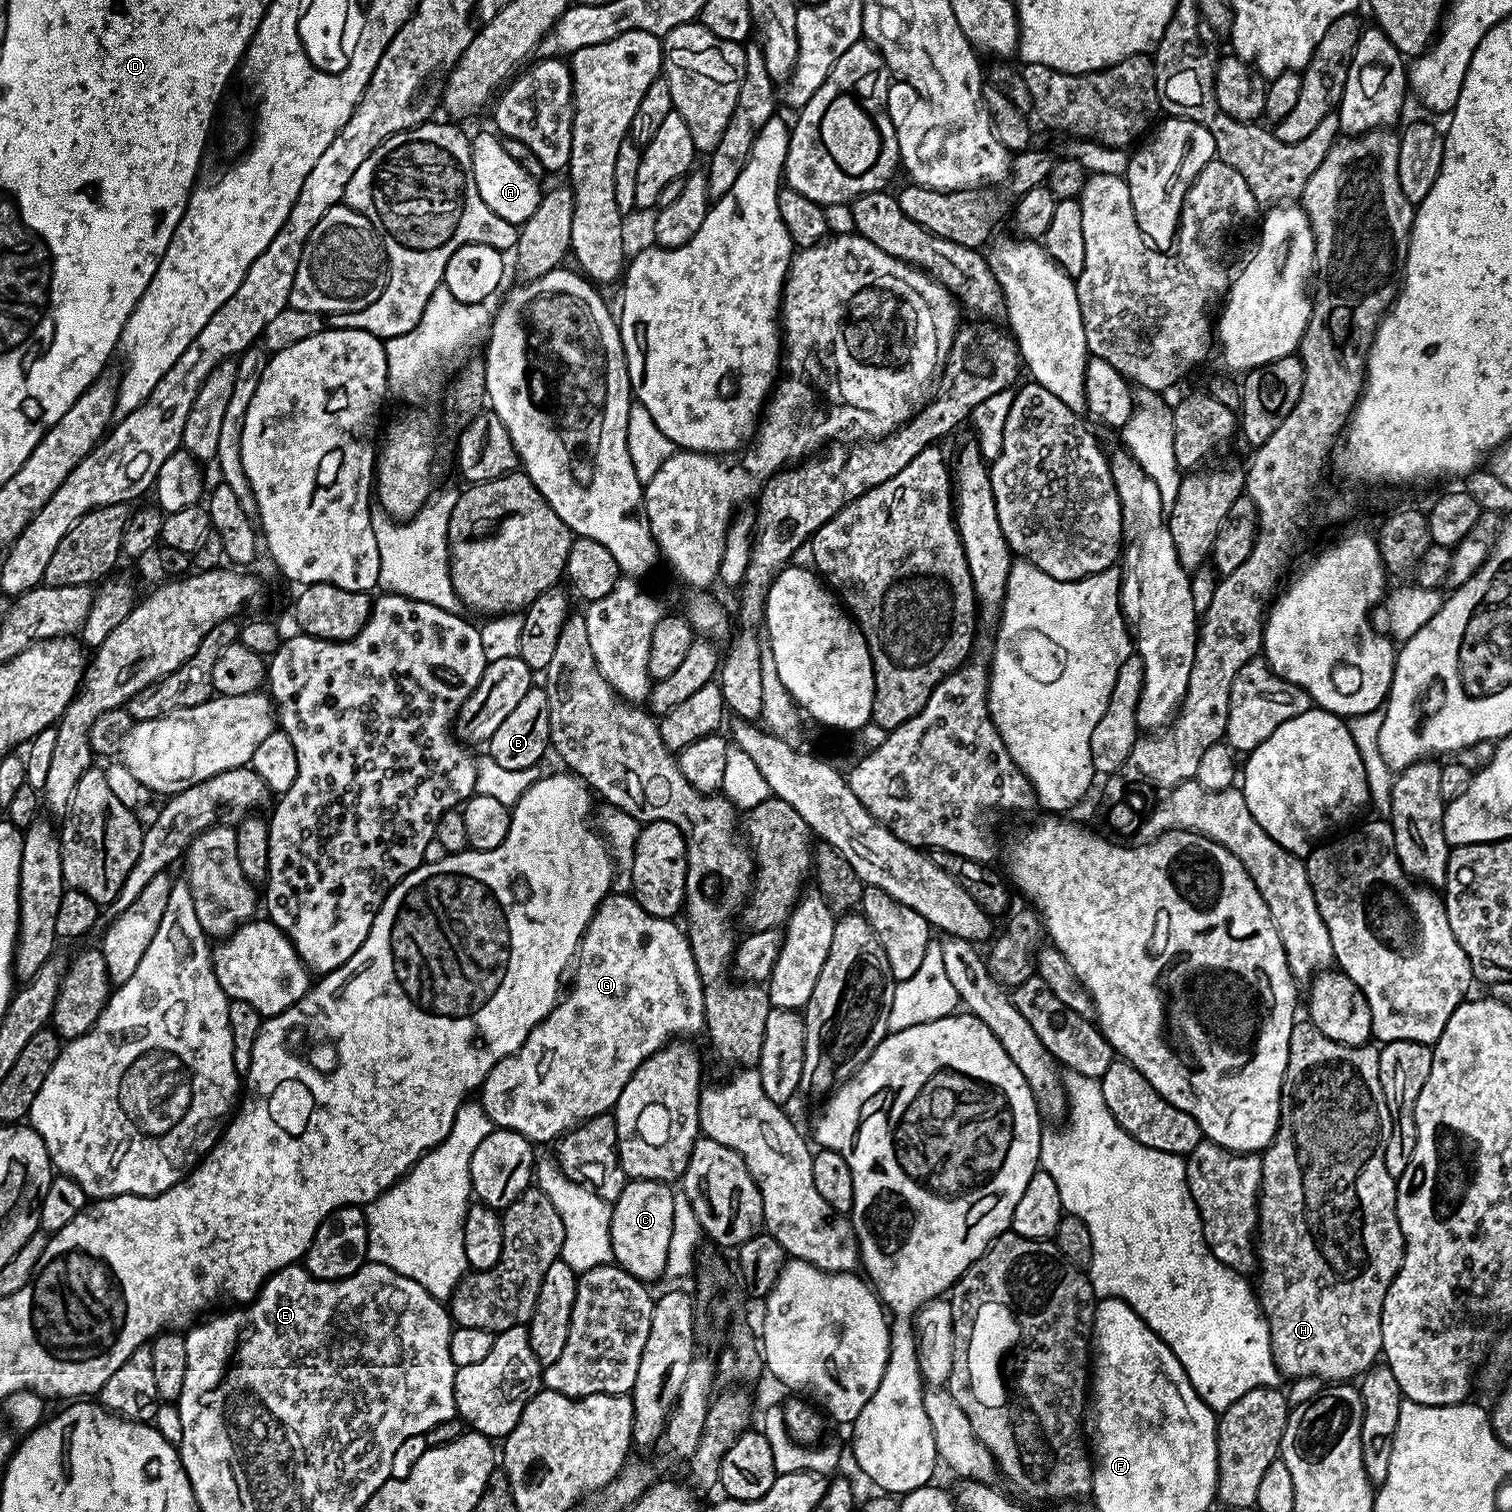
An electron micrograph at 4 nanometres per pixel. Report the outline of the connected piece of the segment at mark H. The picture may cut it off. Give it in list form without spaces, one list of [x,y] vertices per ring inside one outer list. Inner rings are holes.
[[[1328,1056],[1328,1060],[1308,1064],[1300,1076],[1284,1076],[1280,1091],[1280,1125],[1271,1144],[1262,1153],[1262,1182],[1258,1197],[1258,1299],[1263,1316],[1268,1320],[1273,1360],[1281,1377],[1316,1376],[1321,1382],[1348,1382],[1367,1372],[1381,1355],[1383,1299],[1404,1261],[1404,1235],[1396,1213],[1397,1177],[1388,1166],[1391,1133],[1392,1119],[1384,1091],[1372,1088],[1372,1084],[1364,1080],[1364,1072],[1360,1072],[1352,1060],[1344,1060],[1344,1056]]]

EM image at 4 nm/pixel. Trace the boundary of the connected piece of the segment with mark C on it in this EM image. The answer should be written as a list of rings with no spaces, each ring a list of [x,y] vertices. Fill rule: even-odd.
[[[628,1180],[622,1194],[612,1204],[612,1255],[617,1265],[640,1281],[651,1282],[665,1275],[667,1246],[670,1244],[671,1226],[675,1218],[673,1193],[667,1183],[658,1180]]]

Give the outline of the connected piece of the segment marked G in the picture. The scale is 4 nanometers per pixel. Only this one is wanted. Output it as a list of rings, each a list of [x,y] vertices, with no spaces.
[[[609,894],[604,897],[602,903],[596,907],[596,913],[590,918],[588,929],[584,931],[584,936],[580,940],[578,955],[574,960],[576,977],[572,980],[572,989],[569,992],[567,989],[566,995],[557,1003],[556,1009],[541,1024],[534,1026],[534,1030],[530,1030],[526,1042],[522,1042],[522,1046],[517,1052],[502,1058],[502,1062],[498,1062],[494,1066],[494,1070],[490,1070],[490,1074],[486,1074],[484,1083],[478,1089],[480,1105],[484,1107],[486,1114],[491,1118],[496,1128],[514,1130],[536,1146],[548,1143],[551,1145],[559,1140],[564,1133],[578,1127],[584,1121],[600,1116],[604,1112],[612,1112],[616,1106],[616,1099],[626,1086],[626,1082],[630,1082],[634,1070],[638,1070],[638,1066],[642,1062],[646,1062],[646,1058],[650,1058],[669,1043],[670,1038],[692,1038],[688,1036],[703,1030],[704,1020],[706,1024],[706,1012],[704,1016],[704,988],[706,988],[706,984],[698,974],[698,966],[694,962],[694,954],[688,944],[685,929],[681,925],[679,928],[676,923],[675,919],[652,917],[646,910],[642,910],[642,906],[631,895]]]

